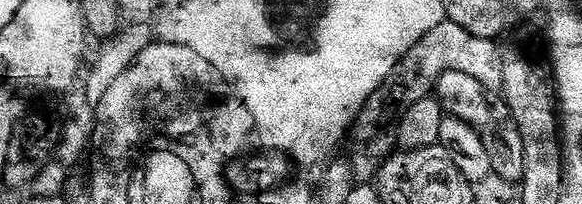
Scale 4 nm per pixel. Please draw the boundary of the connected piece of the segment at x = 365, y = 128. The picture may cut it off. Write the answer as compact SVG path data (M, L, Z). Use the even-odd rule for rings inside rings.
M443 19L433 26L393 66L393 70L365 98L361 110L355 115L355 120L349 129L349 141L351 140L351 158L349 165L351 175L356 181L367 182L374 177L375 171L379 169L379 163L392 151L395 144L395 126L398 124L401 114L413 106L422 96L432 91L436 78L445 74L445 70L461 70L461 74L469 74L481 86L488 90L499 90L503 87L501 78L501 66L503 57L501 48L498 48L495 40L486 40L480 36L469 34L457 22Z

